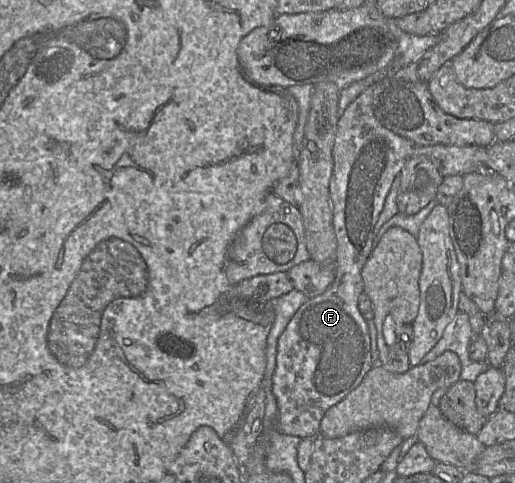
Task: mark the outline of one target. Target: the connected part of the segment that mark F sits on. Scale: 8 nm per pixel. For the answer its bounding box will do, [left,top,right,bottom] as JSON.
[272,84,415,439]

